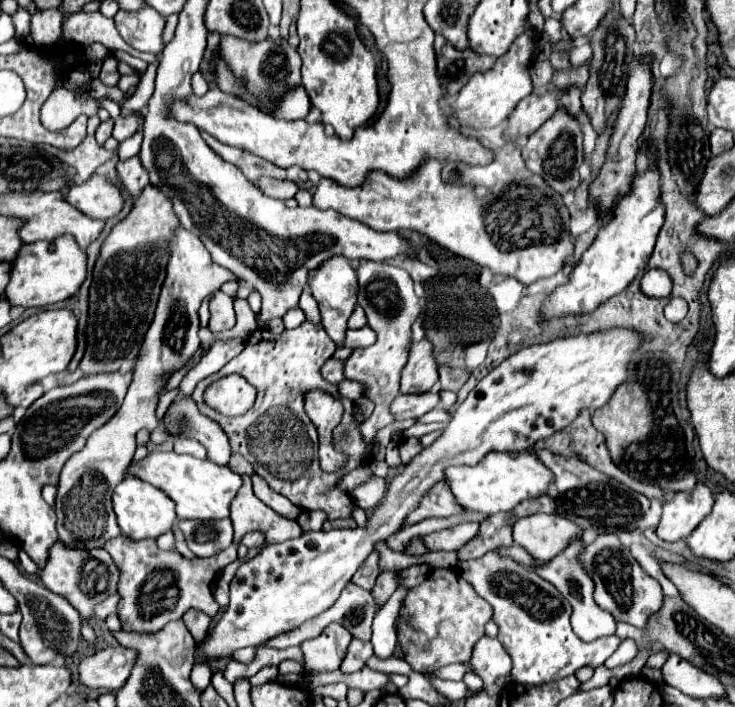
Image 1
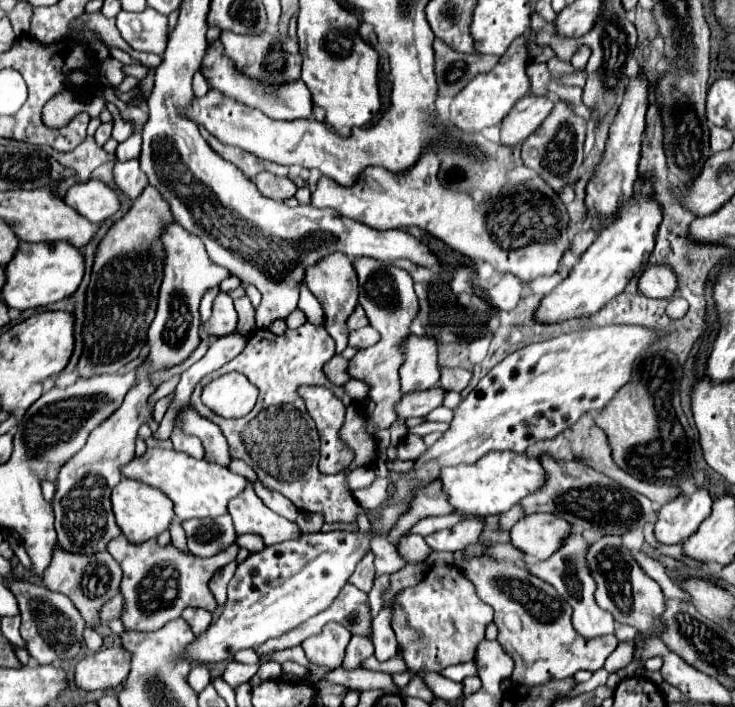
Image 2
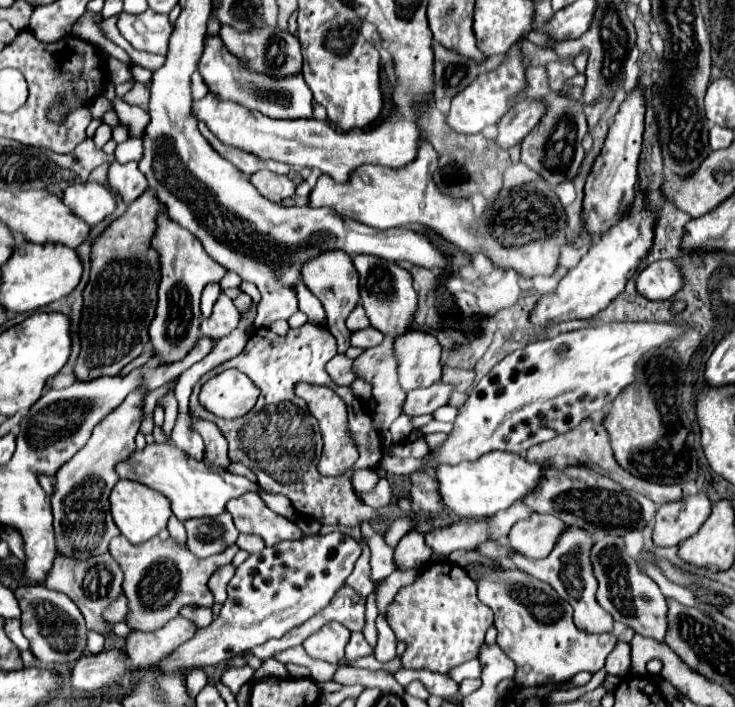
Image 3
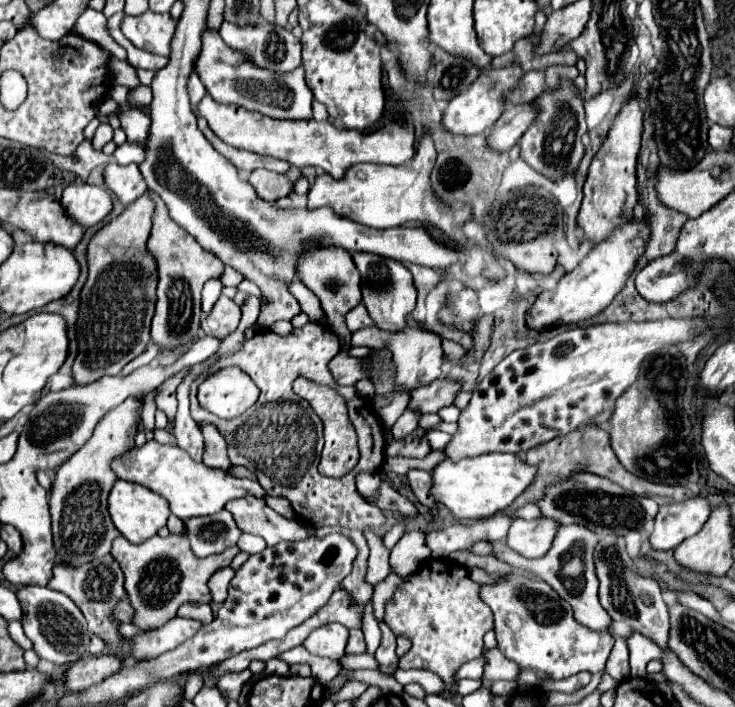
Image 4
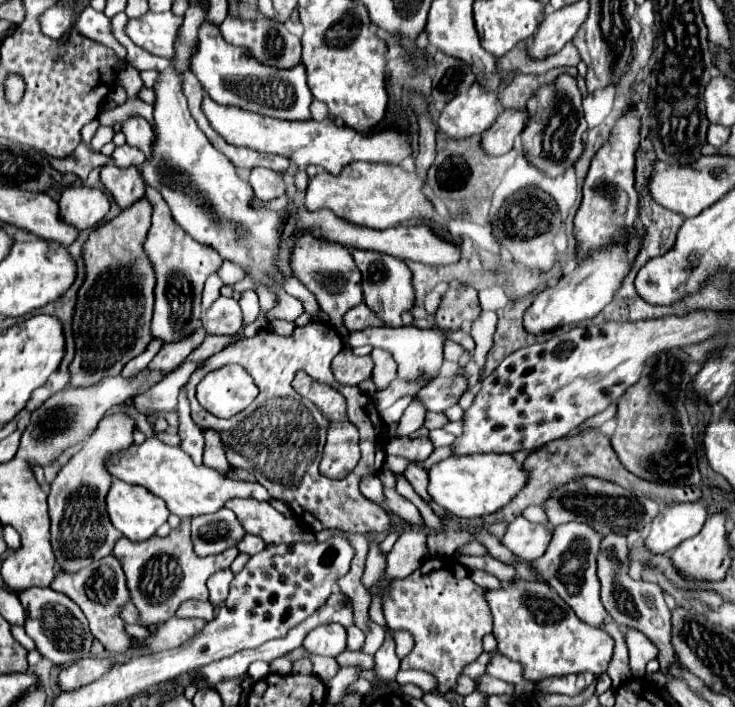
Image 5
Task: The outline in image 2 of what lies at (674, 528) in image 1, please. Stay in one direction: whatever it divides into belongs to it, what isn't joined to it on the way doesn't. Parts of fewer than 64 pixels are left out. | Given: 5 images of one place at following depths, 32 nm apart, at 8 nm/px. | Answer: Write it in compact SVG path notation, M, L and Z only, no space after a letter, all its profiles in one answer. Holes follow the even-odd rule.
M700 488L690 496L682 494L660 508L654 536L660 544L680 544L698 530L710 512L712 498L706 490Z

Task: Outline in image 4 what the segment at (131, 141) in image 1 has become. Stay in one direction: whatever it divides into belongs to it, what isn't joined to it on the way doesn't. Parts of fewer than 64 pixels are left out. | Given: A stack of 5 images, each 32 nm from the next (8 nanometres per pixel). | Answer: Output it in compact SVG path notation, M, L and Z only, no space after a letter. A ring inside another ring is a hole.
M130 142L118 146L112 156L114 156L114 160L116 160L120 166L126 166L126 164L132 164L132 162L134 162L134 164L142 164L142 160L146 158L144 148L138 146L138 144L130 144Z

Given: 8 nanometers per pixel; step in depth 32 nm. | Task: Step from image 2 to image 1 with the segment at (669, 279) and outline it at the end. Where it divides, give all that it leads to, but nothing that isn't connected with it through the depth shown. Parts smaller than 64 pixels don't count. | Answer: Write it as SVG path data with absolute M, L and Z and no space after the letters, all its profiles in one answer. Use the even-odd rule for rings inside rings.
M652 268L642 276L640 288L642 292L646 292L646 296L650 298L666 298L670 296L670 288L672 288L672 280L666 276L666 272L660 272L660 268Z

